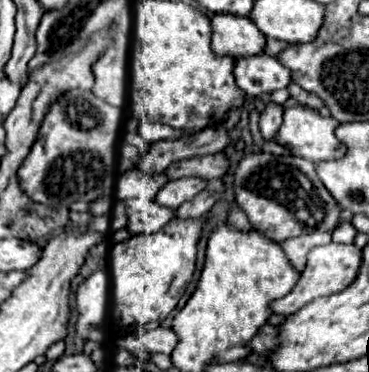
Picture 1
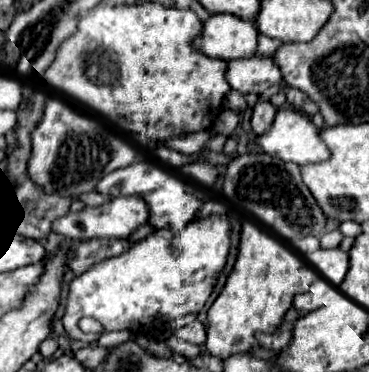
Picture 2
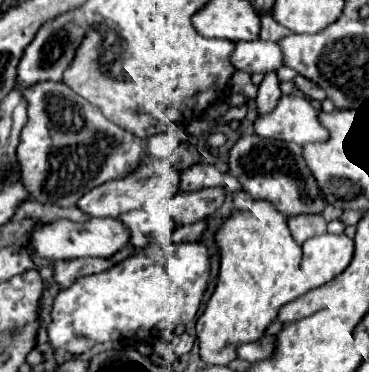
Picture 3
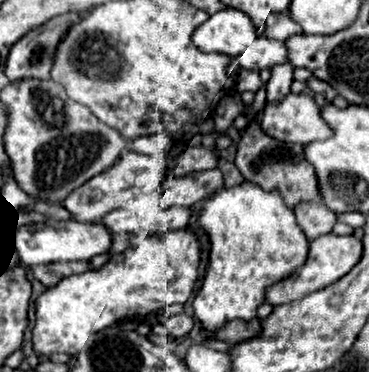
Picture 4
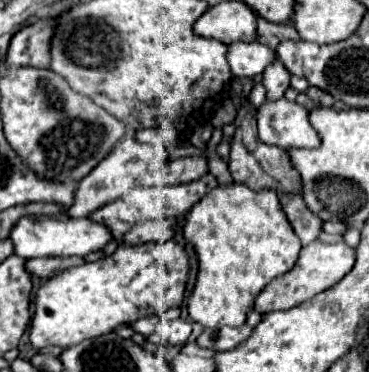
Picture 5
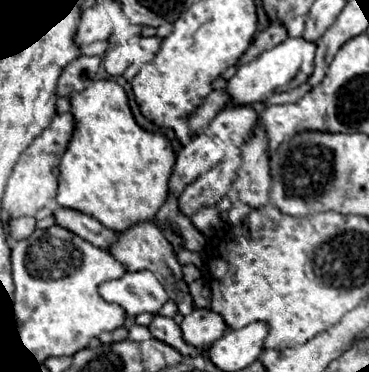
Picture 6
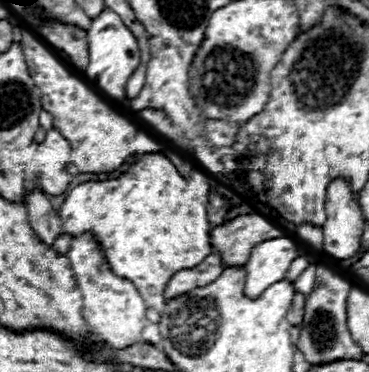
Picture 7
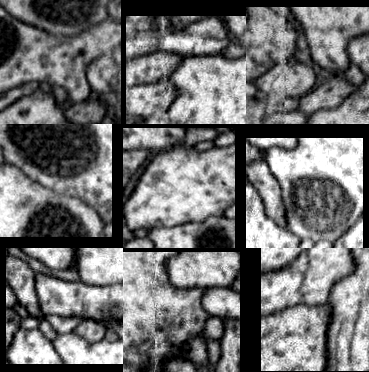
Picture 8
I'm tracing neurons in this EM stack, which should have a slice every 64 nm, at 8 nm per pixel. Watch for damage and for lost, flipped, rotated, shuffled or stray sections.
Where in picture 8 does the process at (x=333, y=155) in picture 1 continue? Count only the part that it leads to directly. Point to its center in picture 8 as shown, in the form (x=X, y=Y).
(x=30, y=353)

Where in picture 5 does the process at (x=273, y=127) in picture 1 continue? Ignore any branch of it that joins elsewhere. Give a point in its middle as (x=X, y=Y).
(x=277, y=81)

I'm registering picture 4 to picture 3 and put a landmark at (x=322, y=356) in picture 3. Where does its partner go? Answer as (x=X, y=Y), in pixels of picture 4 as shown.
(x=319, y=338)

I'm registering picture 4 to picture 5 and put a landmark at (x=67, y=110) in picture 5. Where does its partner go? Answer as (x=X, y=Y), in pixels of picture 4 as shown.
(x=63, y=119)

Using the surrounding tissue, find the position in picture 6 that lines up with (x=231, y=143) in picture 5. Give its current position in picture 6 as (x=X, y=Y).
(x=167, y=247)

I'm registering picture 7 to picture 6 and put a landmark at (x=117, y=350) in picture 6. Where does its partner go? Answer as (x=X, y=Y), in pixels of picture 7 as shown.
(x=311, y=307)

